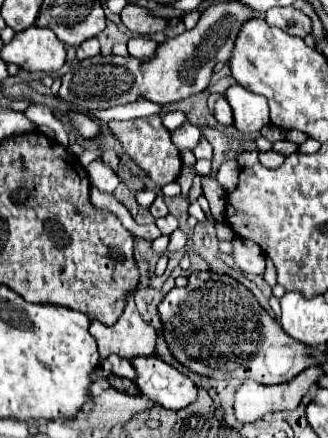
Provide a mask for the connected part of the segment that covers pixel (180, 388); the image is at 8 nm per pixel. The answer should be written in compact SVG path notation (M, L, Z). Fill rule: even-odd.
M132 358L132 366L138 372L136 384L142 394L164 408L182 410L198 398L196 384L160 358Z

